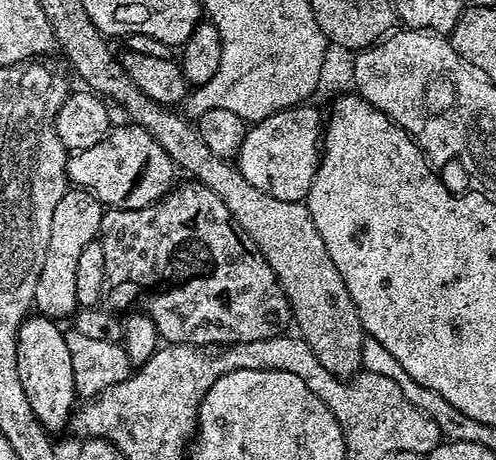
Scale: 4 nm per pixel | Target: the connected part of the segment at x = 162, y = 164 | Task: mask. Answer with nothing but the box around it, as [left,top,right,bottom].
[63,124,175,210]

